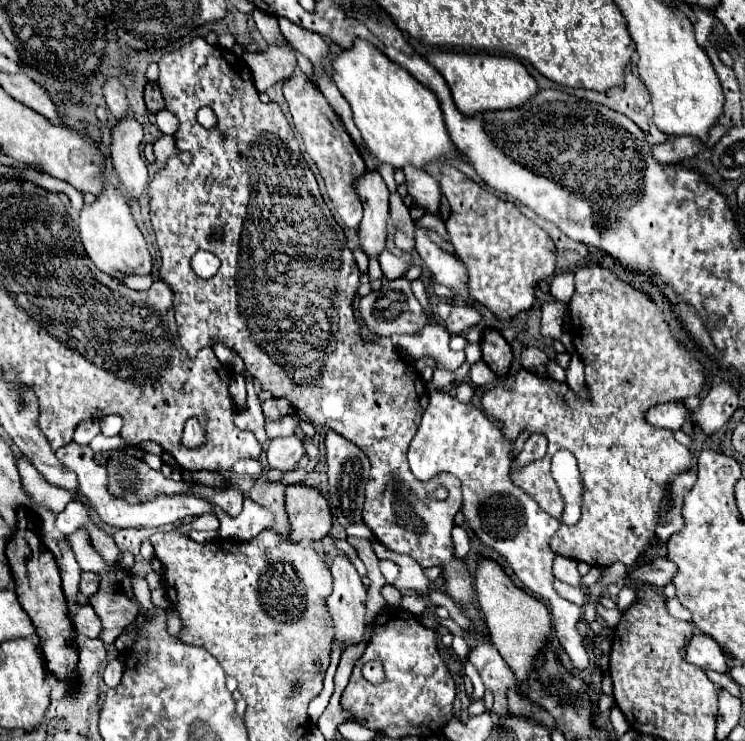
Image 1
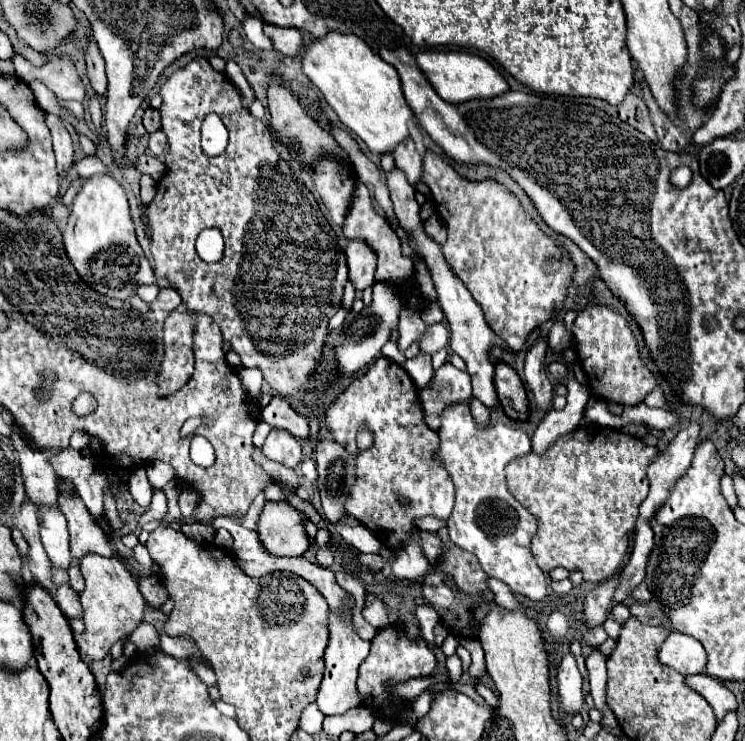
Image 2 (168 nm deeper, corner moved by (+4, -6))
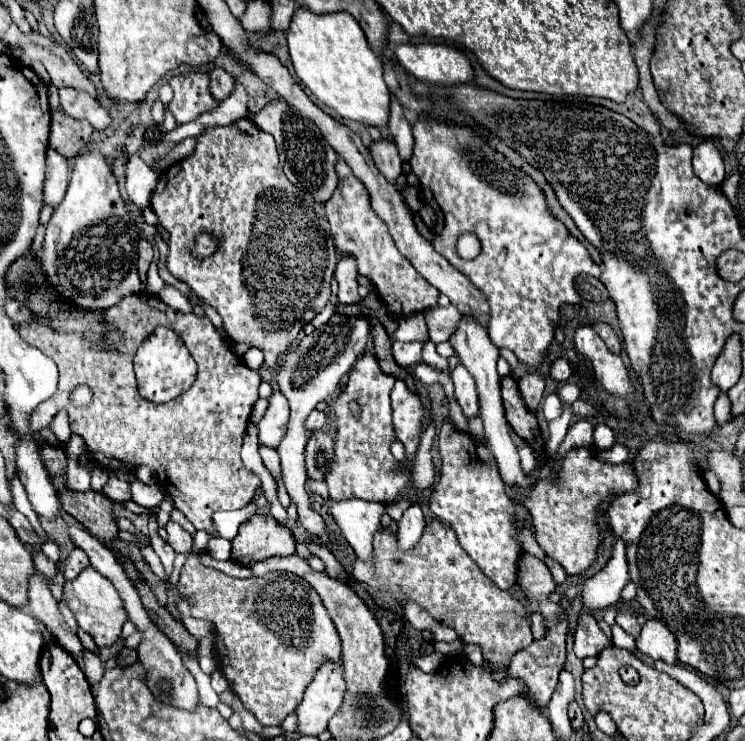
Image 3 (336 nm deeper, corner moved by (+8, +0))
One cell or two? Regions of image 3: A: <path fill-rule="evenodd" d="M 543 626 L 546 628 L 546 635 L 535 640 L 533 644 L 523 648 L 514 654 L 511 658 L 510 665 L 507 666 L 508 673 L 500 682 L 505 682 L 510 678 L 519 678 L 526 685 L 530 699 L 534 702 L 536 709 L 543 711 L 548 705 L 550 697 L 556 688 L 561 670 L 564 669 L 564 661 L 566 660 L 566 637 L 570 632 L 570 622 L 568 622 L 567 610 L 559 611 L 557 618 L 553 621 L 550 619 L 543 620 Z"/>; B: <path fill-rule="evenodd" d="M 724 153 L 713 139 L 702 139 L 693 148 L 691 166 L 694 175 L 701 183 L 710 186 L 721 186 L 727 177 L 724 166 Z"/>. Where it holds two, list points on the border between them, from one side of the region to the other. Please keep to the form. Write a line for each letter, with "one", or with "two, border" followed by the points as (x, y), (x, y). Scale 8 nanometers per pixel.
A: one
B: one

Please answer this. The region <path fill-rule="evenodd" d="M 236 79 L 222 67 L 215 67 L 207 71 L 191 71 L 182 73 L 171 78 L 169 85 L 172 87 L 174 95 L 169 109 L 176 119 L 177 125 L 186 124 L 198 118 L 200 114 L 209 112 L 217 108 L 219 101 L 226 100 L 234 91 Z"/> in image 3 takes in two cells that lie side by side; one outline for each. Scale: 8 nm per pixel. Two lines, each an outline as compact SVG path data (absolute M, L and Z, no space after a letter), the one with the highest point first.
M222 67L212 68L209 72L209 92L213 100L226 100L234 91L236 79Z
M204 70L182 73L170 79L174 95L169 109L177 125L189 123L200 114L217 108L219 101L213 100L209 83L209 72Z

